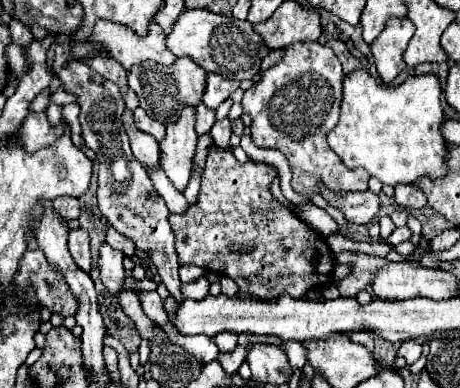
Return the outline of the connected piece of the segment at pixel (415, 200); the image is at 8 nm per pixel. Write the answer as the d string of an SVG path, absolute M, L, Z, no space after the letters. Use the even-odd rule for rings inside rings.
M400 184L394 190L396 190L394 200L398 206L402 206L402 208L424 208L426 206L424 194L420 192L420 188L416 184Z

